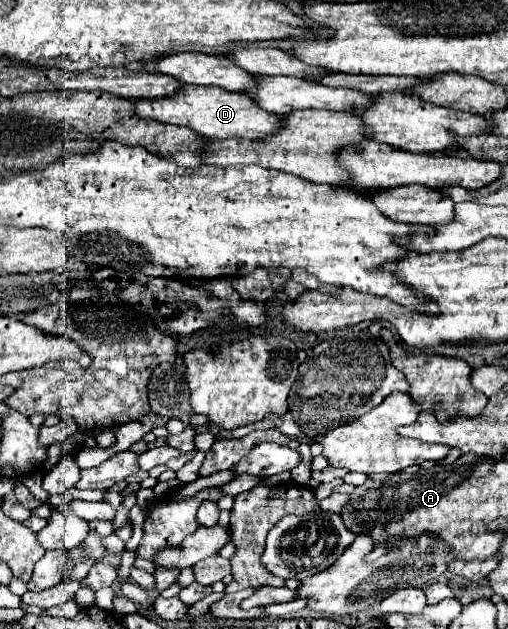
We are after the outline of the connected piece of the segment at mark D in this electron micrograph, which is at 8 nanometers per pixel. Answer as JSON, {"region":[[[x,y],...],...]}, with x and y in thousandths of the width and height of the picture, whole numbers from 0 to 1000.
{"region":[[[362,134],[346,153],[319,159],[276,159],[268,162],[272,184],[287,184],[311,194],[346,197],[378,203],[382,210],[406,219],[492,219],[512,223],[535,216],[555,200],[555,184],[539,184],[535,178],[516,178],[484,146],[449,146],[441,140],[421,137],[370,137]]]}

